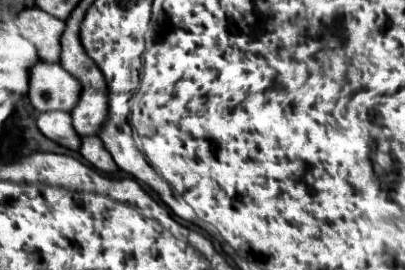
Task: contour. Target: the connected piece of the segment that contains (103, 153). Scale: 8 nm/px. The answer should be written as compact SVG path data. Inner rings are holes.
M84 136L82 138L82 148L80 148L80 154L98 170L106 172L106 174L114 174L118 172L118 166L116 162L112 160L110 152L102 146L102 140L98 136Z

